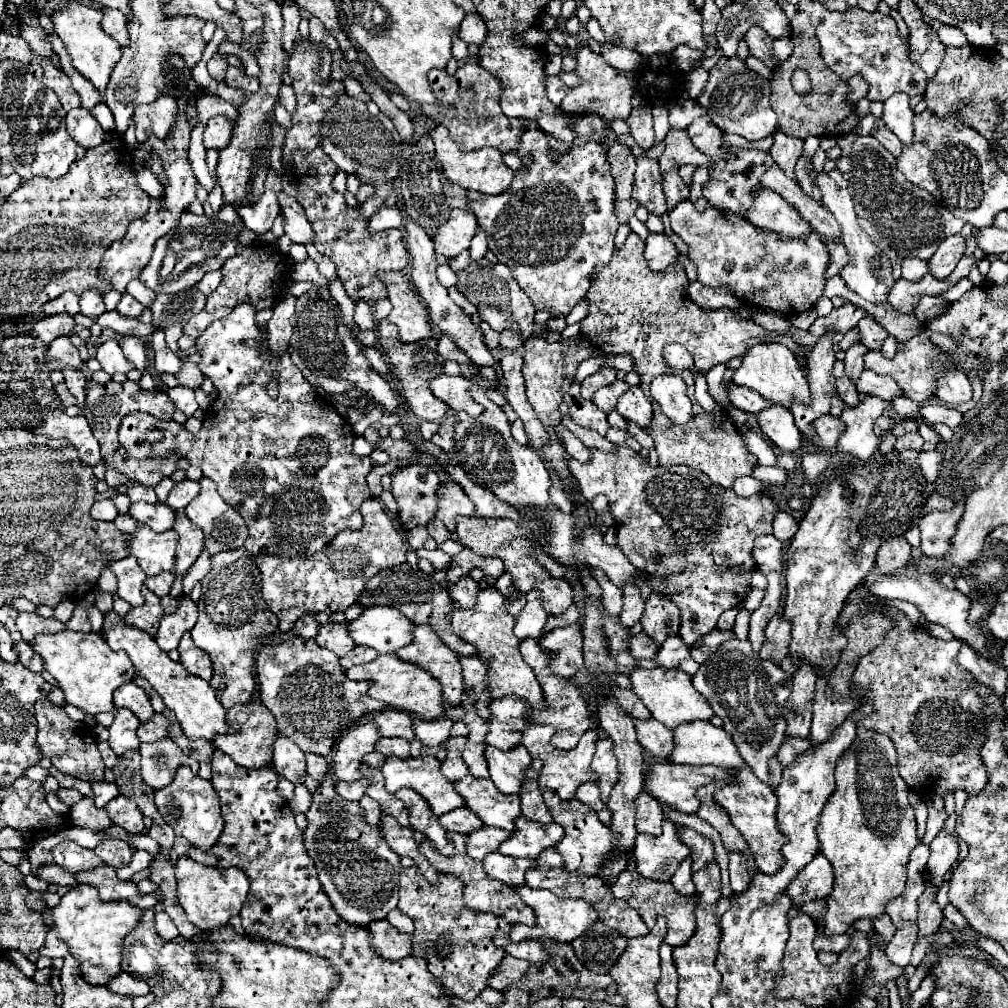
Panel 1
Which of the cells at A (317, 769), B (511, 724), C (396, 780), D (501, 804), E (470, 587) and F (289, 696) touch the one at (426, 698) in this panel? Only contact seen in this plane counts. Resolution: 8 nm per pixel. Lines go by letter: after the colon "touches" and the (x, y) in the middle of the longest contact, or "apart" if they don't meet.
A: apart
B: apart
C: apart
D: apart
E: apart
F: touches (367, 689)

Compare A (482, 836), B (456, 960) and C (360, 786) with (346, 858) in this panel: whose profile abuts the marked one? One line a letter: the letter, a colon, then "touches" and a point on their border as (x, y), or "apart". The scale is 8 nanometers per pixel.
A: apart
B: touches (398, 887)
C: touches (342, 796)

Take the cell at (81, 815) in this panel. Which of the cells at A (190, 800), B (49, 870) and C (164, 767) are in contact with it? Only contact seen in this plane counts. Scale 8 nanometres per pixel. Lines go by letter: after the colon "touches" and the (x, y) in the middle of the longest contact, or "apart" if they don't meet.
A: apart
B: apart
C: apart

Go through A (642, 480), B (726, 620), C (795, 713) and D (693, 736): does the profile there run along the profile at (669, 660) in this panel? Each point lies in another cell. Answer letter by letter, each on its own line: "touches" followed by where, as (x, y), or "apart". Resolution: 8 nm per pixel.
A: touches (685, 644)
B: apart
C: apart
D: apart

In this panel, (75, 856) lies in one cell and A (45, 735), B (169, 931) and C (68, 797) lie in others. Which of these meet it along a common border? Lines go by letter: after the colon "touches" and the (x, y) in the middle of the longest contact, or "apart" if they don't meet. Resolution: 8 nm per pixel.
A: apart
B: apart
C: apart

